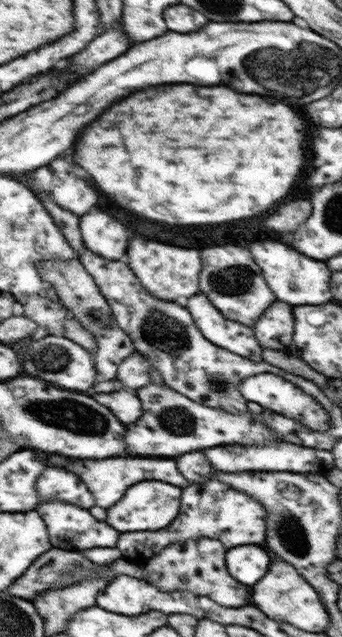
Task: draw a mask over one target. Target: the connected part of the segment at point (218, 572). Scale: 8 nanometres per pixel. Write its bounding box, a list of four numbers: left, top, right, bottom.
[145,536,249,608]

